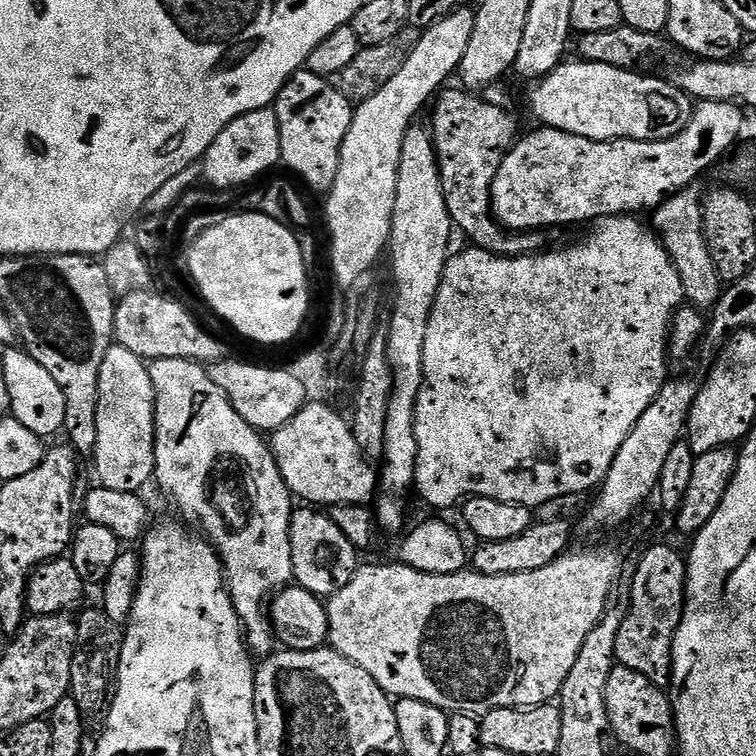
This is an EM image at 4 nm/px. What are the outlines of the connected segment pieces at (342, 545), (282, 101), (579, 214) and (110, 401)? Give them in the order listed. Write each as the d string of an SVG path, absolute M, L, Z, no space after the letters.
M300 506L293 511L290 522L290 558L294 562L293 581L299 587L305 588L310 594L327 598L338 594L350 578L354 578L358 567L358 550L334 526L331 515L327 511L317 510L312 506Z
M301 70L276 95L274 111L280 134L280 164L288 167L306 187L327 194L334 186L334 178L338 178L338 162L346 130L350 130L353 101L347 100L331 79Z
M701 100L693 107L690 122L686 122L684 129L678 134L674 134L674 138L666 138L665 140L591 140L590 138L582 138L573 132L563 132L557 128L537 127L537 132L532 132L529 136L521 135L516 143L513 144L511 150L504 156L502 166L498 166L498 174L494 178L494 186L492 187L492 215L509 232L534 232L537 230L549 230L548 228L560 228L563 224L584 224L587 220L595 222L601 216L644 214L640 212L645 212L645 214L651 213L674 193L680 192L684 188L693 187L697 183L696 179L703 172L710 171L724 155L727 157L737 147L737 145L735 146L736 139L744 132L744 116L746 116L745 109L738 104Z
M113 343L110 350L106 350L106 358L102 362L102 370L98 378L98 442L96 449L91 454L91 463L96 463L94 467L94 476L103 487L110 490L118 490L119 492L139 493L140 487L147 480L151 481L156 474L156 459L154 458L154 438L156 437L156 403L154 402L154 386L150 382L150 374L148 373L149 365L142 358L138 358L138 354L133 354L130 350L126 350L126 346Z

